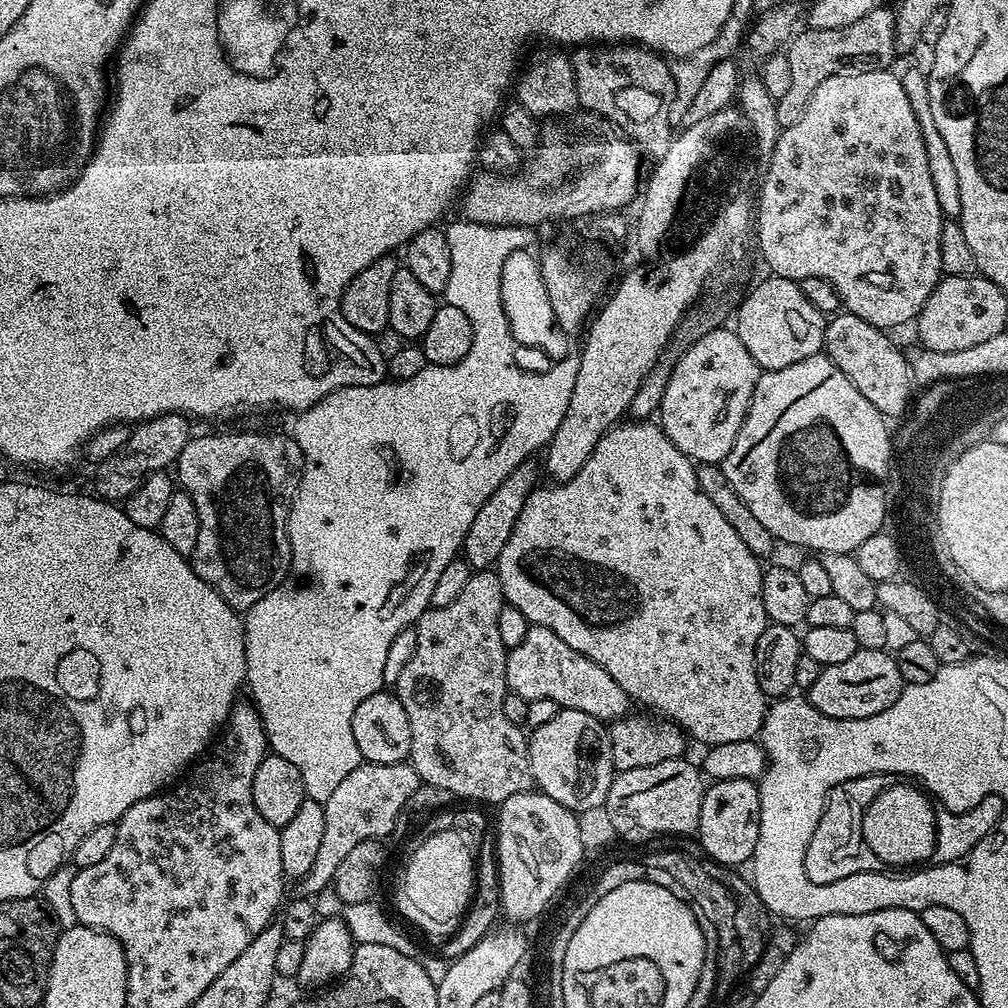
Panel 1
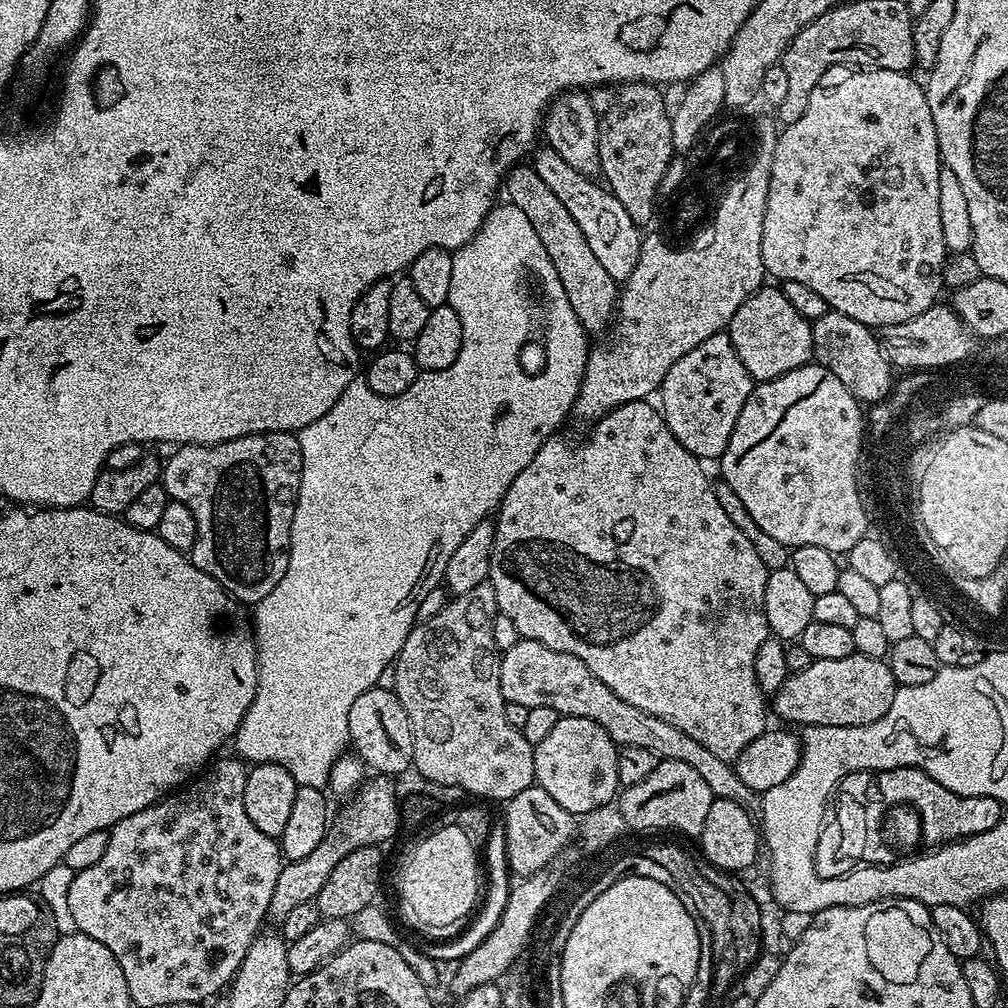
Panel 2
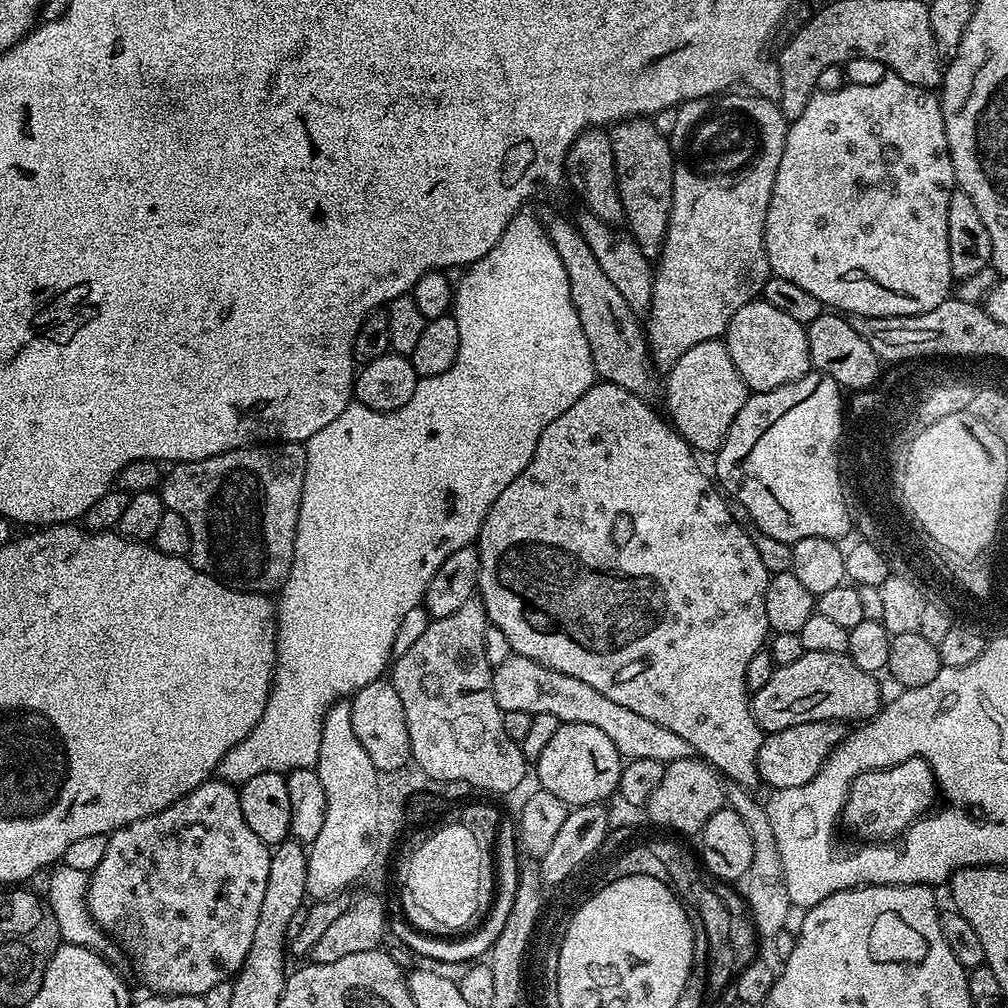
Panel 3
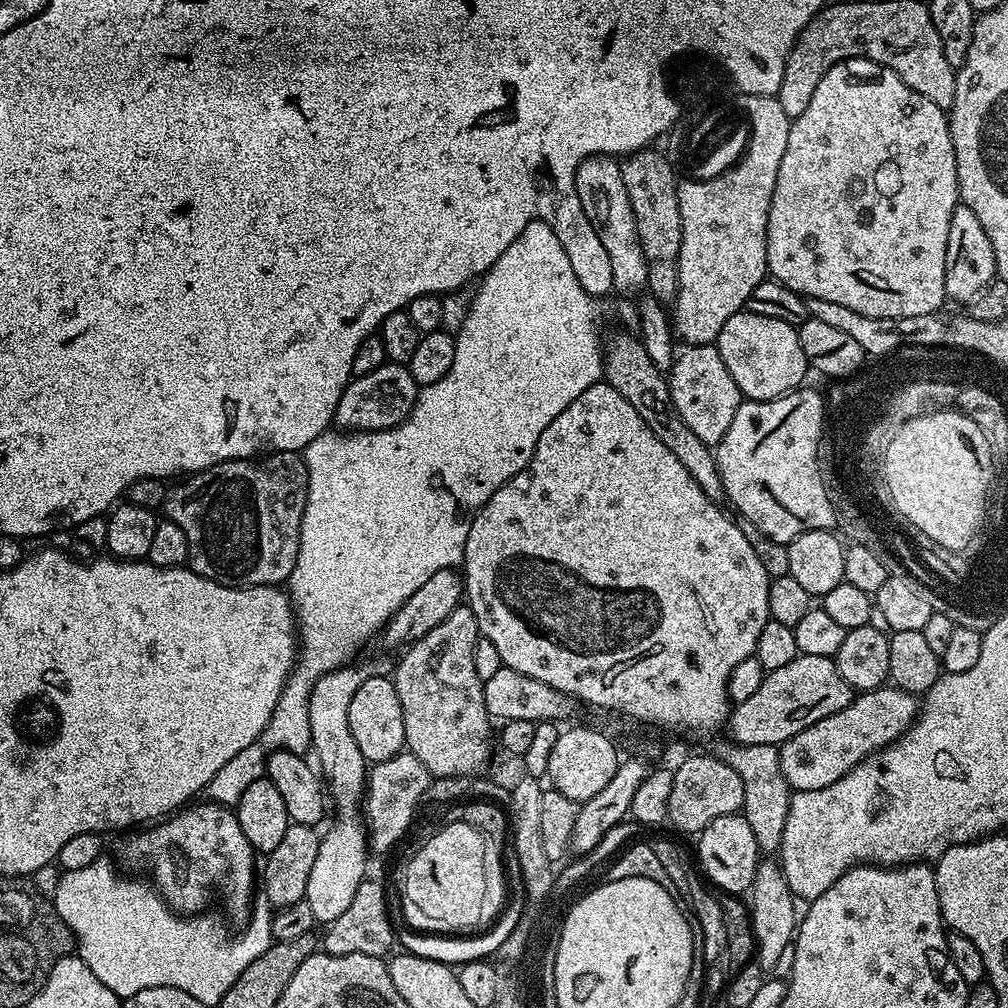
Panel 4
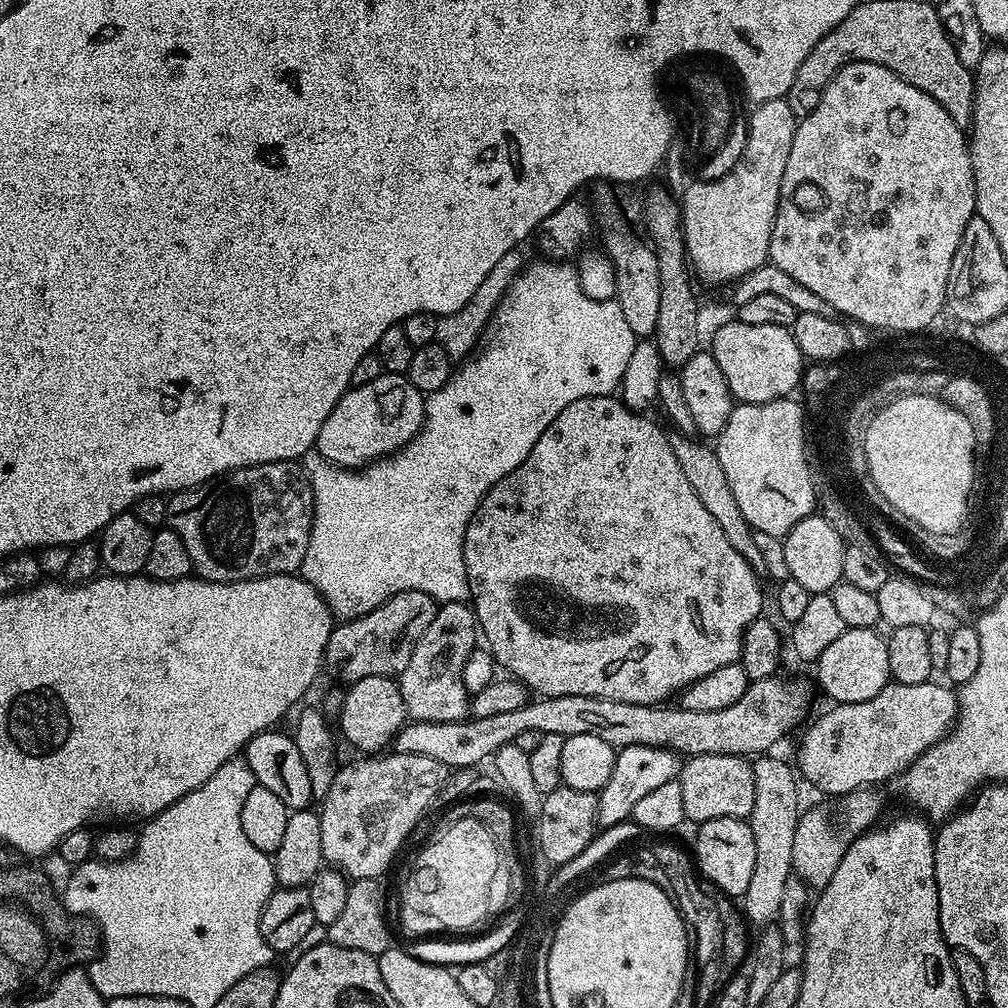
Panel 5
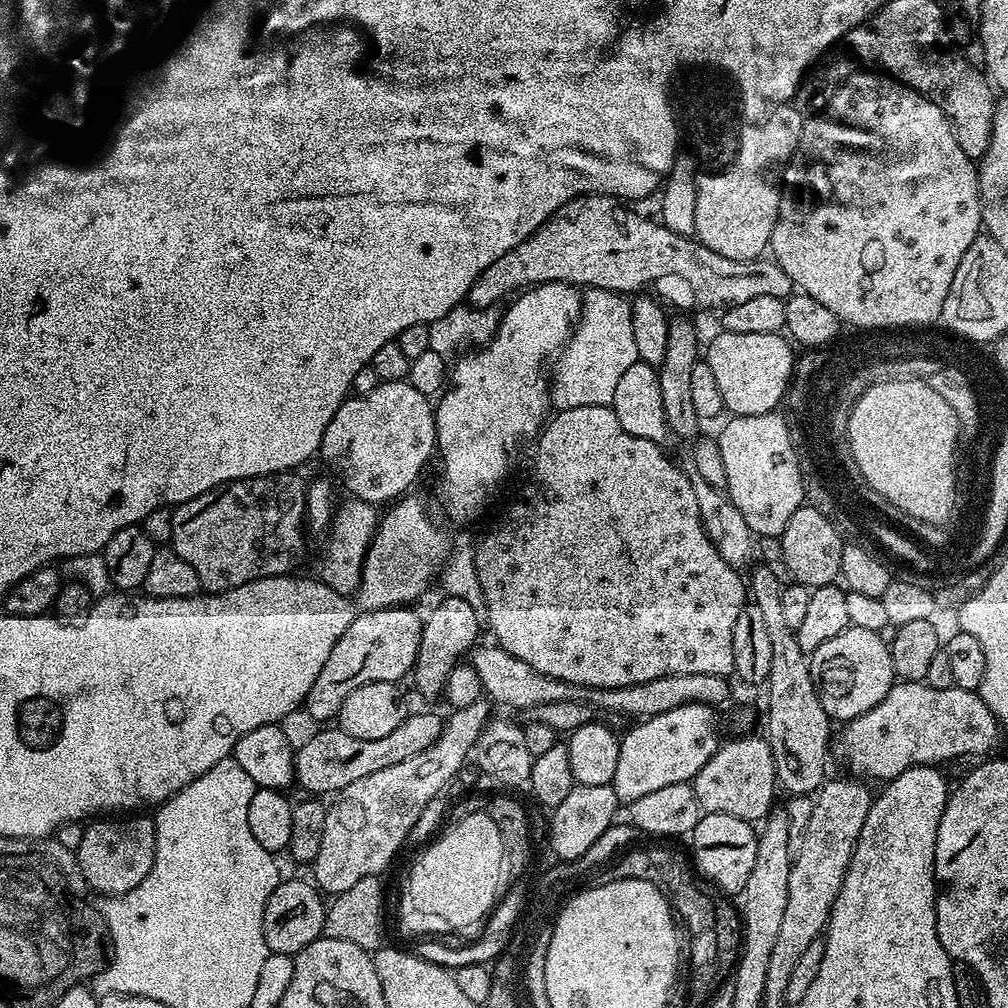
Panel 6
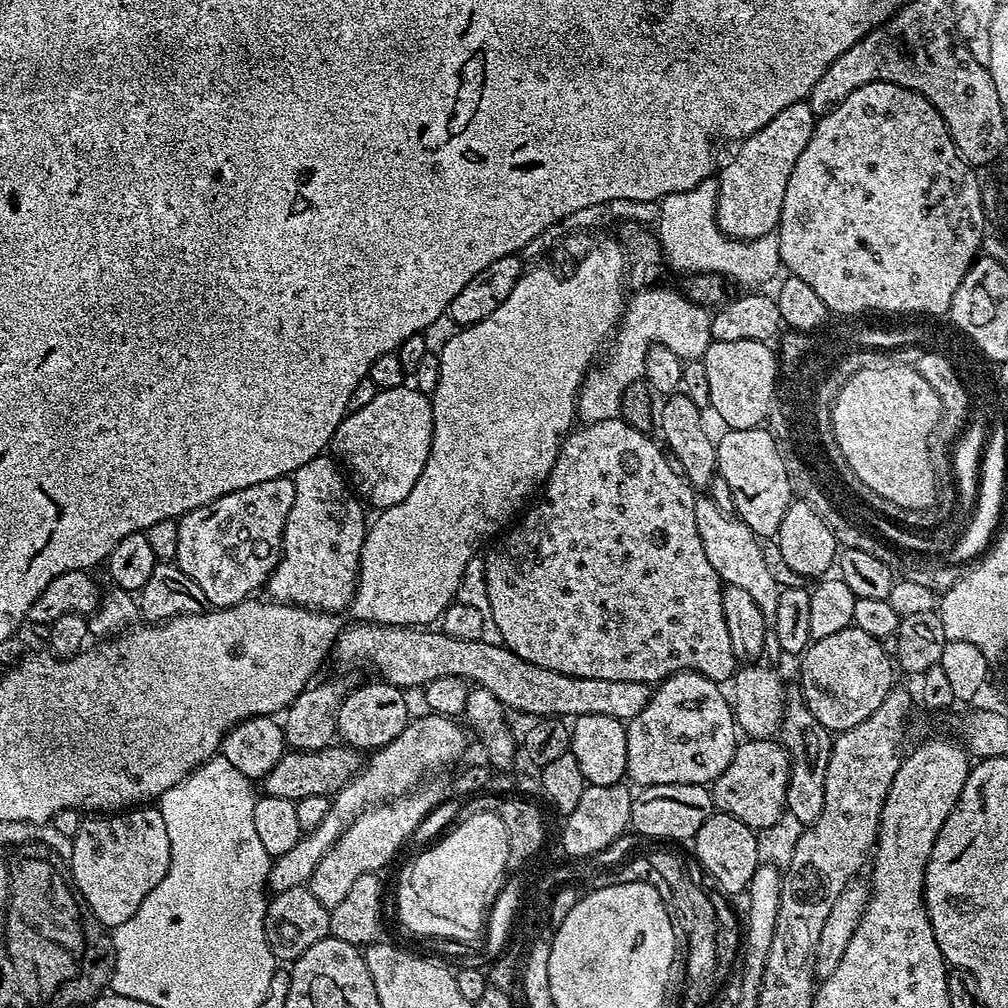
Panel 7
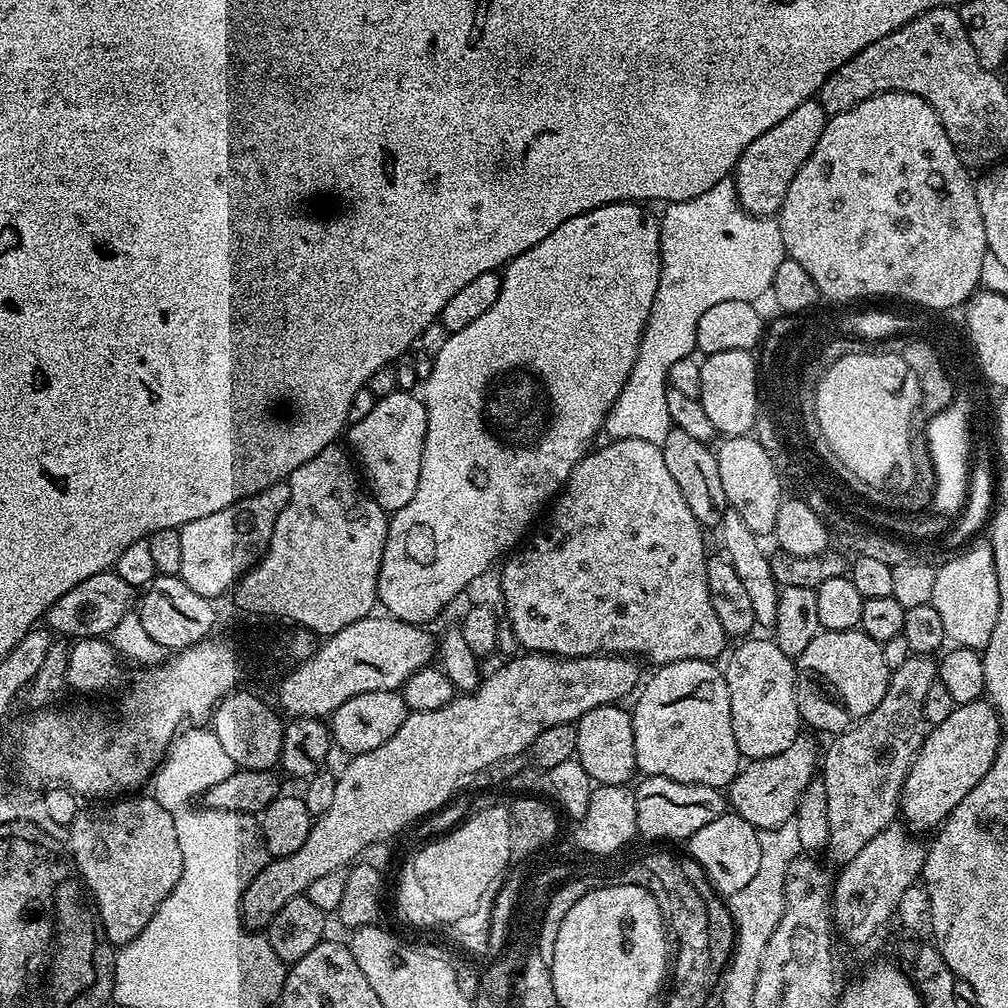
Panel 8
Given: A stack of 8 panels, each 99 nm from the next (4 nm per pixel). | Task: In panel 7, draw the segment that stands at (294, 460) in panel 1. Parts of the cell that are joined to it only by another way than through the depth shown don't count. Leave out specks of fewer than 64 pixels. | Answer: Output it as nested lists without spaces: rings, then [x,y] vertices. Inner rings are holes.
[[[283,476],[282,478],[270,478],[270,482],[258,482],[258,486],[246,486],[246,490],[234,490],[222,498],[210,501],[206,506],[198,506],[198,510],[190,510],[185,516],[179,517],[177,526],[178,546],[174,562],[180,567],[182,574],[190,574],[190,578],[194,578],[194,582],[198,582],[198,590],[202,590],[205,601],[207,601],[212,608],[229,608],[238,602],[247,600],[253,594],[259,593],[256,592],[259,588],[261,591],[261,589],[267,585],[270,574],[278,566],[284,527],[288,521],[290,506],[294,506],[294,482],[287,476]]]

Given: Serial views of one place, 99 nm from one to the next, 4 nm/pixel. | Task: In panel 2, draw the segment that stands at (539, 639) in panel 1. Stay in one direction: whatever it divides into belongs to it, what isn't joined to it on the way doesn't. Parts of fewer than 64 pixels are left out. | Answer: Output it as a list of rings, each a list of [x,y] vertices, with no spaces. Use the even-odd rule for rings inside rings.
[[[521,638],[501,655],[500,685],[507,702],[518,702],[518,706],[529,709],[550,706],[550,710],[558,710],[561,716],[590,718],[590,722],[598,722],[598,726],[610,734],[617,746],[650,750],[650,754],[660,760],[686,762],[686,766],[702,774],[702,779],[706,781],[706,786],[710,786],[715,799],[738,802],[747,809],[757,803],[757,793],[752,792],[750,786],[742,782],[742,778],[738,778],[735,767],[729,761],[718,758],[718,754],[710,754],[706,746],[694,742],[690,734],[682,734],[678,726],[670,726],[670,722],[662,722],[662,718],[654,718],[654,714],[646,714],[646,710],[638,710],[638,706],[622,702],[622,698],[618,698],[618,694],[614,694],[606,682],[594,678],[586,662],[574,658],[574,654],[550,650],[550,646],[542,646],[542,642]]]

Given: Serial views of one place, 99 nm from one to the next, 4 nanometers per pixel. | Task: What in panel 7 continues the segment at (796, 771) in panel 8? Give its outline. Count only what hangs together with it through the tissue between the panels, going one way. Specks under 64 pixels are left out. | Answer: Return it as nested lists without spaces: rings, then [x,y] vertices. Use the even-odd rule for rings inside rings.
[[[745,739],[737,743],[730,766],[726,766],[726,770],[722,770],[720,777],[710,785],[715,811],[738,818],[738,822],[753,830],[774,826],[786,811],[784,803],[789,778],[788,752],[779,739]]]

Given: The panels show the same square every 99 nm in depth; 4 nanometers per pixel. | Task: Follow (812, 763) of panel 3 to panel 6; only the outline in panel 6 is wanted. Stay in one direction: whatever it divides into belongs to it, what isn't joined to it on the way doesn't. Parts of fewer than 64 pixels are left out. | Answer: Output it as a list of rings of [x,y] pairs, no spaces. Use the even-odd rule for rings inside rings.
[[[923,682],[893,683],[892,688],[886,694],[886,698],[882,702],[878,702],[878,706],[866,710],[866,714],[862,714],[858,718],[847,721],[841,728],[844,729],[842,729],[841,732],[839,729],[838,732],[838,744],[840,740],[840,756],[846,763],[848,763],[848,768],[852,771],[849,773],[856,778],[867,778],[869,781],[880,780],[879,782],[890,781],[898,774],[902,774],[906,770],[917,768],[918,766],[944,766],[944,763],[946,763],[947,760],[956,760],[959,756],[980,756],[976,758],[987,757],[989,754],[995,753],[992,751],[999,746],[1000,735],[1002,735],[1000,721],[997,720],[996,715],[988,709],[986,702],[981,698],[979,691],[971,692],[970,690],[962,690],[955,686],[950,688],[931,688],[928,684]]]

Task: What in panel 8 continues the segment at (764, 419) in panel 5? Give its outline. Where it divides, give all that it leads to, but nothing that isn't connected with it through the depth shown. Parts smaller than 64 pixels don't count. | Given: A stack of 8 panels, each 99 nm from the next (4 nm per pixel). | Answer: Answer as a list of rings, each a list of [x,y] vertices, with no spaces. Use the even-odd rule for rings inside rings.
[[[755,435],[729,436],[716,452],[718,474],[722,474],[722,490],[726,490],[728,506],[738,510],[742,522],[761,538],[771,537],[776,531],[778,510],[782,499],[780,474],[776,472],[772,456]]]

